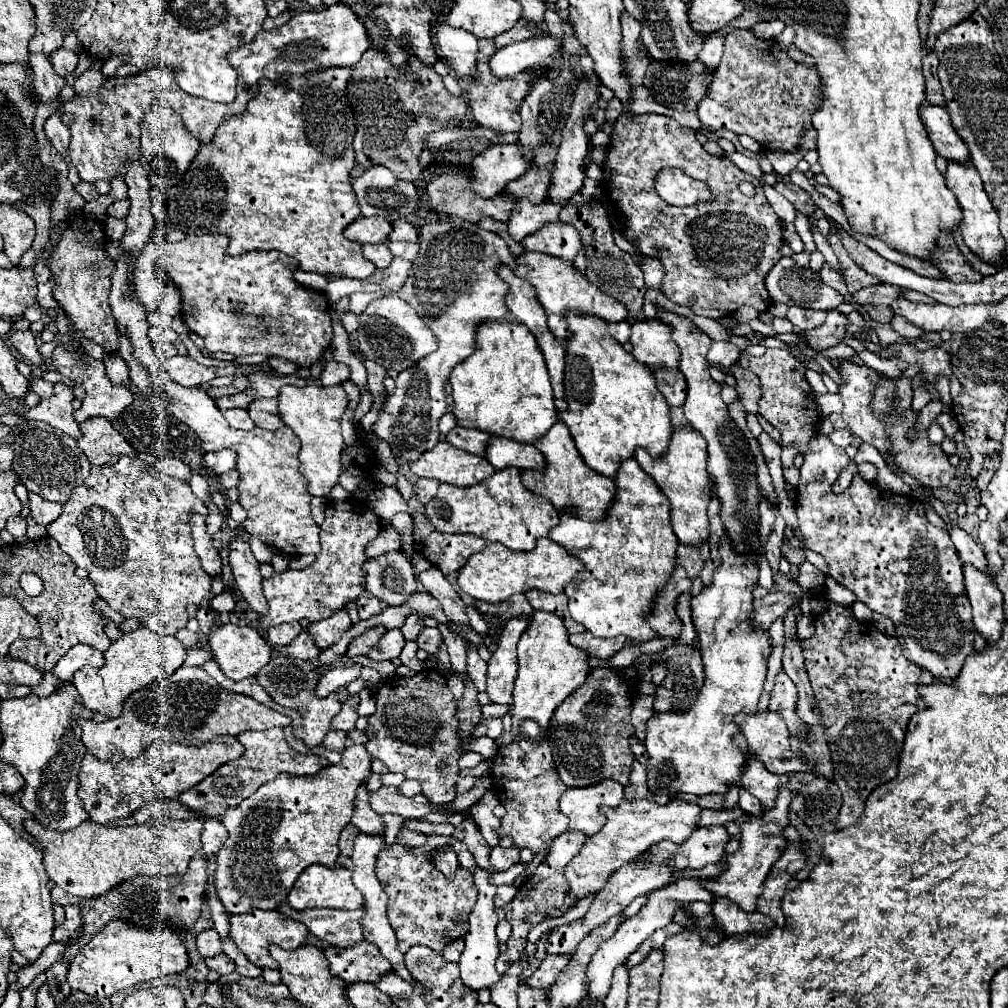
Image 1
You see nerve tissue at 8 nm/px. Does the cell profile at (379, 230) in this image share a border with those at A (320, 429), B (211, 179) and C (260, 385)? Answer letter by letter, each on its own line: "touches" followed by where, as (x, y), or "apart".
A: apart
B: touches (348, 238)
C: apart

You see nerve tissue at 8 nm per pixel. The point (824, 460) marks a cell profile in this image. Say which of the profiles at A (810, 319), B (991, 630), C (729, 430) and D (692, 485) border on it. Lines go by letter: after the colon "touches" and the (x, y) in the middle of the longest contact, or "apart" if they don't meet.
A: apart
B: touches (966, 594)
C: apart
D: apart

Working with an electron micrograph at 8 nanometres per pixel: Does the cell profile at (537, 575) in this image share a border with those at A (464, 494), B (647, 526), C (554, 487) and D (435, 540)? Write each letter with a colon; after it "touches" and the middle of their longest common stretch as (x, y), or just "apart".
A: touches (516, 550)
B: touches (569, 554)
C: apart
D: touches (471, 555)

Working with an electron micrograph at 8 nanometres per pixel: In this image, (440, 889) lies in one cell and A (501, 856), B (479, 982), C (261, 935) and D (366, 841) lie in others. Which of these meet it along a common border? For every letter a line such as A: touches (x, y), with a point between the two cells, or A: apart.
A: apart
B: touches (474, 904)
C: apart
D: touches (387, 902)

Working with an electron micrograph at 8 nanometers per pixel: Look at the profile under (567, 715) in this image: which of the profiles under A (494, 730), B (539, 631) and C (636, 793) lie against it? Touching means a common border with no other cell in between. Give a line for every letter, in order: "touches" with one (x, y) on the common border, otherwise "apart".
A: apart
B: touches (567, 699)
C: touches (633, 760)

